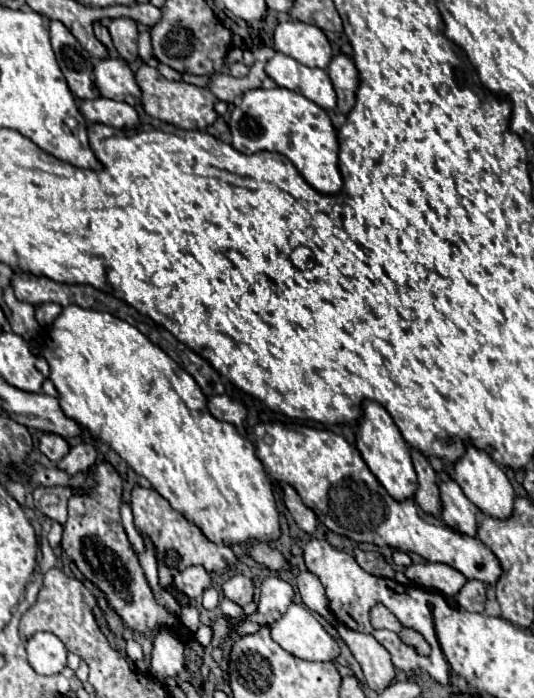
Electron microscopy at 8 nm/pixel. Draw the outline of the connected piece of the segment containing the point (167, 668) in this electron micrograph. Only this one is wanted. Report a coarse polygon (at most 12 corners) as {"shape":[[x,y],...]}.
{"shape":[[172,629],[154,637],[150,673],[176,677],[184,643]]}

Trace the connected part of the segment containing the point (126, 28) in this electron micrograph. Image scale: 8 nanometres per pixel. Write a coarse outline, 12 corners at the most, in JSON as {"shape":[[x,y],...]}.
{"shape":[[128,17],[112,19],[108,31],[126,61],[138,59],[138,29]]}

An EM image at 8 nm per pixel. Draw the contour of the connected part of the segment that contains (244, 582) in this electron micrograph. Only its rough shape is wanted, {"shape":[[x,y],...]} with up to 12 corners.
{"shape":[[244,575],[230,577],[224,597],[240,607],[252,601],[254,585]]}

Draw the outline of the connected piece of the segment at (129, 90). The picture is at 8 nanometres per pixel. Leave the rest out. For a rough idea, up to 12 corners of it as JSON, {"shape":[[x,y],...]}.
{"shape":[[120,57],[94,65],[102,97],[140,105],[140,87]]}

